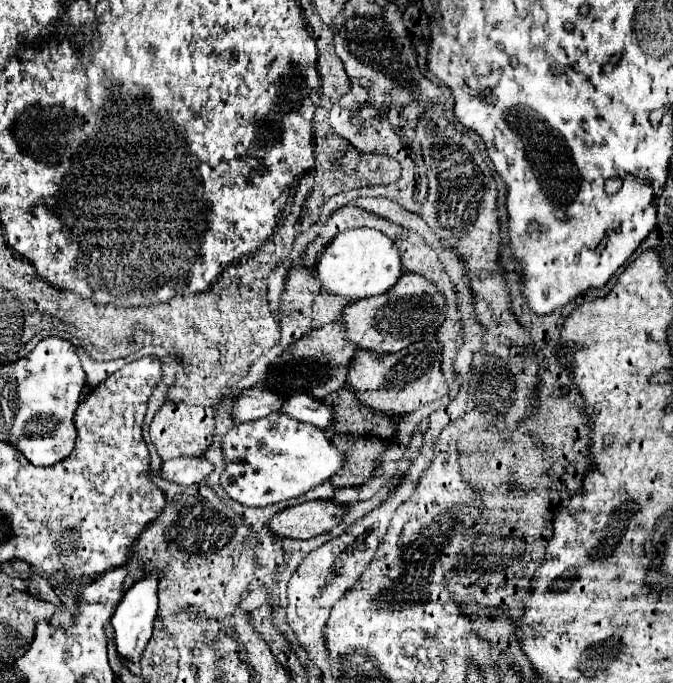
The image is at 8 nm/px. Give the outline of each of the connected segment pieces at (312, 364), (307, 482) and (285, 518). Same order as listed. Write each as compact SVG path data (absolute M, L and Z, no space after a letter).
M339 320L325 324L323 328L315 328L309 334L305 334L305 338L291 344L289 350L273 362L269 378L265 380L265 388L283 396L301 392L321 400L347 384L347 366L357 350L357 346L351 346L351 342L343 338L343 326L339 326Z
M283 414L243 422L221 440L227 462L221 476L223 490L245 506L267 506L299 498L307 490L329 482L331 474L337 474L347 462L347 456L337 450L325 430L307 426L307 422L295 422L295 418L283 418Z
M313 500L281 510L271 518L269 528L277 536L303 540L329 532L341 522L343 514L347 514L347 508L343 504L331 500Z

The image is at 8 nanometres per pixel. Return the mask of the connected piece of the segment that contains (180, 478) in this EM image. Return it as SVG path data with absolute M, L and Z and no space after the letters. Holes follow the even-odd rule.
M183 456L163 462L161 476L167 480L173 480L177 484L193 484L205 480L215 470L215 466L201 456ZM203 474L203 476L201 476Z

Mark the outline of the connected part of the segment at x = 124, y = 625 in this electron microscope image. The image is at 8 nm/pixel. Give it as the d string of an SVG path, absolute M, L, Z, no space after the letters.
M155 570L151 574L147 574L147 578L139 578L139 582L135 582L135 586L131 586L121 604L117 606L113 618L111 618L111 624L115 628L115 646L117 646L117 654L127 658L129 662L139 662L141 658L141 652L145 650L149 638L151 638L151 632L153 632L153 622L157 618L157 606L159 606L159 600L157 600L157 586L159 586L159 574L155 574Z

